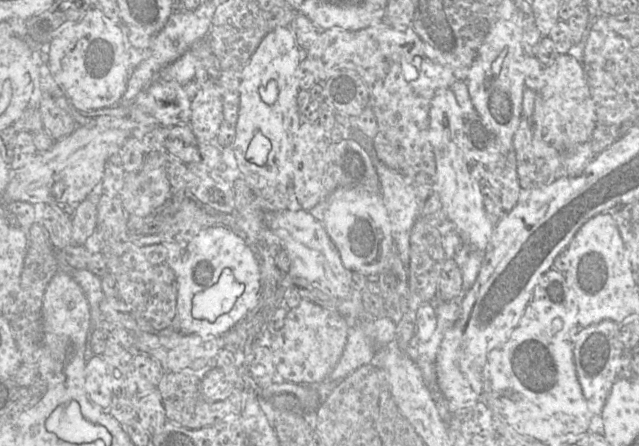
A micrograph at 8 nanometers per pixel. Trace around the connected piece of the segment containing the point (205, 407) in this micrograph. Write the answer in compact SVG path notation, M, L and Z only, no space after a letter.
M164 372L157 386L165 409L166 418L189 429L200 429L218 423L229 416L241 416L243 409L242 392L234 389L226 399L208 402L200 391L201 373Z

